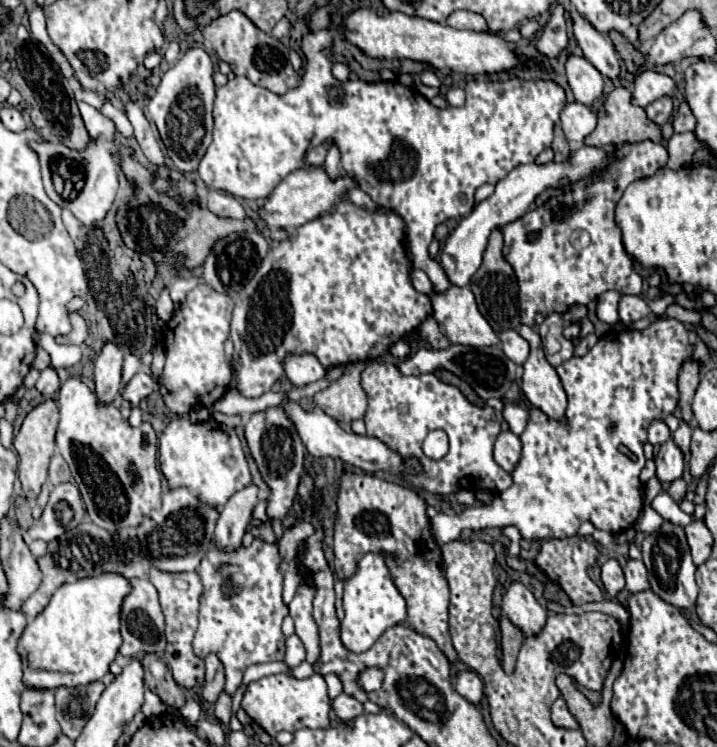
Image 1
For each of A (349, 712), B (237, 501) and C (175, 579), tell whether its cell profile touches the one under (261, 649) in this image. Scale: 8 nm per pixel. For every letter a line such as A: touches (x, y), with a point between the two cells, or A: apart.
A: apart
B: touches (225, 550)
C: touches (198, 616)

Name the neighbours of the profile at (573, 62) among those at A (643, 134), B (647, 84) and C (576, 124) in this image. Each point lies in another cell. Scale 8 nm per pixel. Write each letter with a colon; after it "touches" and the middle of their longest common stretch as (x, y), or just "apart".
A: touches (600, 106)
B: apart
C: touches (586, 106)

